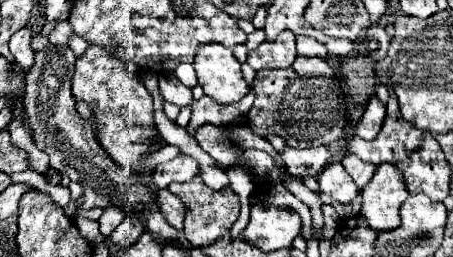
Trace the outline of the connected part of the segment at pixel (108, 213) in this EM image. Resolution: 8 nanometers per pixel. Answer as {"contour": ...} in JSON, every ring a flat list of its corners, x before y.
{"contour":[[106,206,100,220,98,220,100,222,100,232,110,234,120,224,122,218,124,218,124,214,122,214,122,210,118,206]]}

